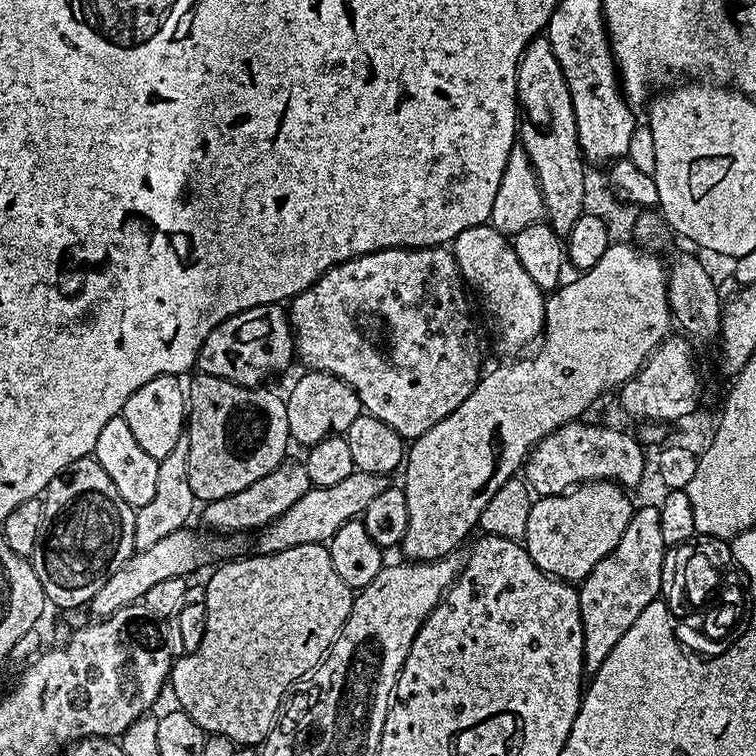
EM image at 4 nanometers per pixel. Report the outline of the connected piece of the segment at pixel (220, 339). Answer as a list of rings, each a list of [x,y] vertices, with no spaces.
[[[259,304],[226,318],[202,342],[198,368],[205,376],[222,378],[255,388],[267,376],[280,372],[294,360],[292,321],[280,304]]]

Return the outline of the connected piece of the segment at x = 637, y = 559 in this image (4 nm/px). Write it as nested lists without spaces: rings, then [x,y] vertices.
[[[637,507],[630,518],[630,526],[626,526],[626,534],[622,534],[618,546],[614,550],[610,550],[610,554],[606,554],[606,558],[602,558],[602,562],[598,562],[598,566],[594,566],[594,570],[590,570],[588,577],[579,585],[580,621],[584,631],[585,673],[595,674],[602,666],[602,662],[606,662],[610,650],[614,650],[618,638],[622,638],[622,634],[626,634],[626,630],[630,630],[630,626],[634,626],[634,618],[638,618],[638,614],[642,614],[642,610],[646,610],[646,606],[657,603],[658,597],[661,595],[662,566],[665,554],[665,549],[657,546],[660,544],[661,538],[659,507]]]

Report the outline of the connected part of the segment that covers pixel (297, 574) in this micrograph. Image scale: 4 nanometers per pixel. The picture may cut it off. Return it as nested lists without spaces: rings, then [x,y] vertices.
[[[307,544],[306,546],[294,546],[290,550],[282,550],[273,556],[251,555],[229,559],[215,569],[217,572],[209,578],[208,589],[202,595],[205,610],[208,612],[204,637],[194,651],[181,655],[181,660],[179,657],[173,663],[170,673],[170,692],[172,688],[177,702],[180,703],[177,705],[186,714],[190,714],[190,718],[194,718],[194,722],[198,722],[198,726],[202,726],[205,733],[213,736],[225,736],[238,746],[244,746],[244,744],[259,746],[263,744],[269,730],[272,729],[272,725],[276,722],[276,714],[280,711],[280,704],[284,700],[284,695],[288,693],[295,680],[301,680],[303,676],[308,675],[323,660],[330,645],[338,638],[338,634],[350,614],[354,599],[353,589],[349,588],[346,582],[342,582],[342,578],[338,578],[338,570],[334,570],[334,562],[330,562],[330,554],[325,545]]]

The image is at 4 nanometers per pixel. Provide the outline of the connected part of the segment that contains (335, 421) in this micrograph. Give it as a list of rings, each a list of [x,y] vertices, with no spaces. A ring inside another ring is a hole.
[[[328,372],[303,373],[305,376],[286,392],[286,414],[288,435],[303,446],[322,442],[328,436],[347,433],[348,428],[362,414],[358,394],[345,380],[331,376]]]

